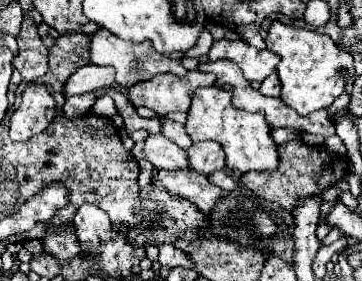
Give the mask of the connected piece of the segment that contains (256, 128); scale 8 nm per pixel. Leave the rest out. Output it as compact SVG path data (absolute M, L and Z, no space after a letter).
M205 87L197 89L193 93L193 103L187 113L187 123L185 129L191 135L193 141L217 141L221 143L227 159L227 167L239 173L245 171L265 171L265 169L275 169L279 163L277 155L277 145L271 139L271 127L265 119L265 113L249 113L243 109L237 109L233 103L233 93L223 87Z

